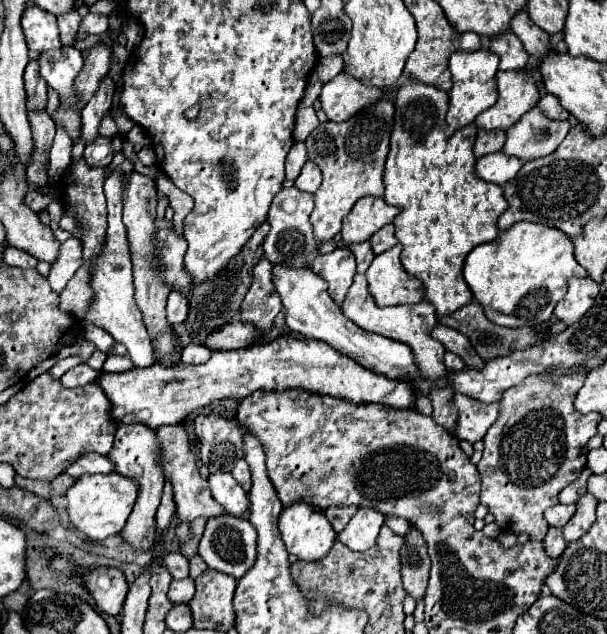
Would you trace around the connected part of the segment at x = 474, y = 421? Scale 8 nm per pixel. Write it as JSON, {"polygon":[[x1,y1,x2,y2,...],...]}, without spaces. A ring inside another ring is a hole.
{"polygon":[[454,394,454,408,458,412,456,430,454,436,458,440,468,440,474,444,476,440,482,440,486,430,494,424,498,418,498,404,482,404,474,402,472,398,466,398,464,394]]}

